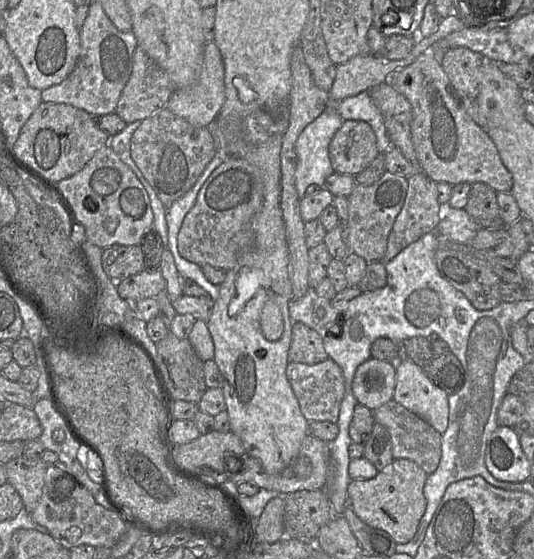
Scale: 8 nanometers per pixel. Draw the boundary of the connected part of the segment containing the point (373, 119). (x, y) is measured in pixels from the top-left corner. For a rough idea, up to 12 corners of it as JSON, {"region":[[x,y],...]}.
{"region":[[367,91],[335,102],[344,121],[364,121],[379,153],[392,147],[384,117]]}

